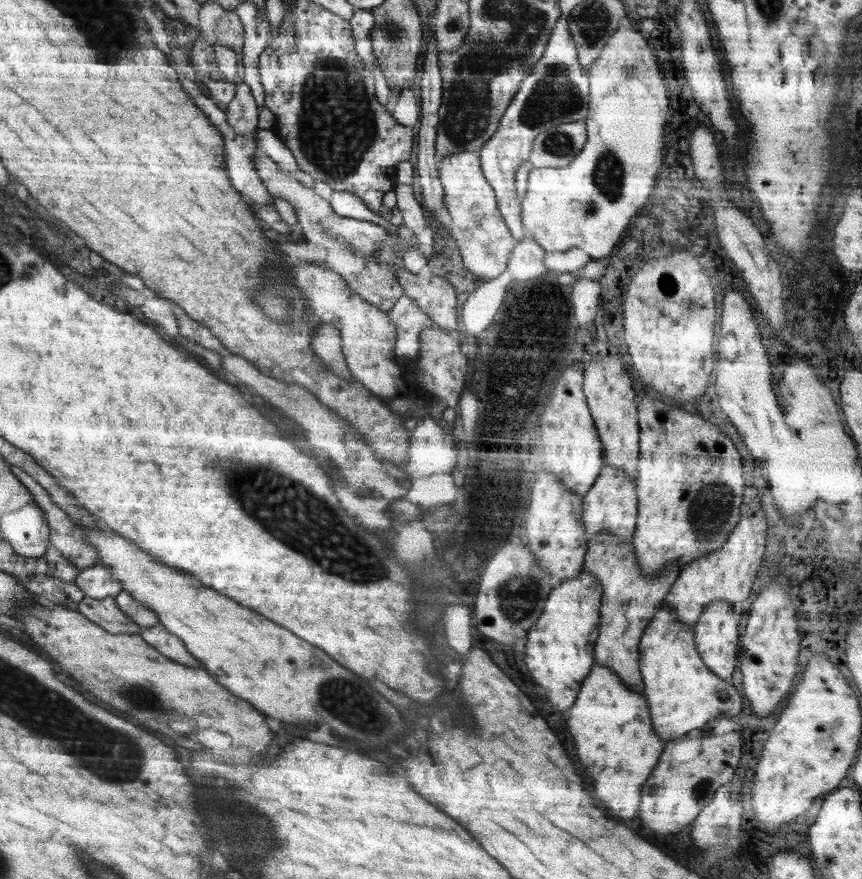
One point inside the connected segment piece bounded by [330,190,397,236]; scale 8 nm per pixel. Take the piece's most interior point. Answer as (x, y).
(347, 204)

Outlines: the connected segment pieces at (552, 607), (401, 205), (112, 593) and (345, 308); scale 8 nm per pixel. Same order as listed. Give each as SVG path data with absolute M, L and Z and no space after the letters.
M582 570L578 576L562 581L548 595L543 613L538 617L534 628L527 632L526 666L532 678L546 688L546 698L554 706L554 710L572 708L582 688L582 682L595 663L594 645L599 635L600 609L603 595L602 583L590 573Z
M396 184L393 192L397 198L397 208L402 213L405 227L412 233L422 232L426 230L426 224L428 224L421 203L414 194L412 185L409 184Z
M96 564L81 570L74 584L84 596L100 599L115 597L123 591L123 584L106 565Z
M310 263L305 266L288 266L294 286L309 302L309 308L321 322L333 317L338 322L341 334L341 349L347 367L354 380L369 388L373 394L393 399L398 391L405 388L400 378L401 367L395 362L396 325L386 311L364 300L356 294L346 280L324 266Z

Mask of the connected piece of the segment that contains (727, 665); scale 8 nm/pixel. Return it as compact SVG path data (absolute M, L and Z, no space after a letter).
M712 601L705 606L693 628L698 654L703 658L705 665L722 680L730 680L738 665L738 638L741 638L738 623L739 620L734 617L733 604L728 601Z

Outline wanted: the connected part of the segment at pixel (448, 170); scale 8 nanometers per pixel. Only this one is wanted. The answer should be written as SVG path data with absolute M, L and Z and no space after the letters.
M479 151L446 155L438 160L438 165L449 234L458 245L465 268L473 275L474 280L479 277L491 279L500 276L518 242L512 238L497 208L495 192L480 166Z

